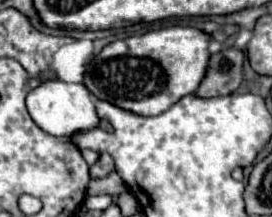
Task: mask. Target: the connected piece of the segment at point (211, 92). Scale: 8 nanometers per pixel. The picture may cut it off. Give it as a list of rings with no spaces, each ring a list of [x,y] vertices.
[[[223,50],[209,58],[205,78],[197,88],[197,98],[215,98],[235,92],[243,78],[243,52]]]

